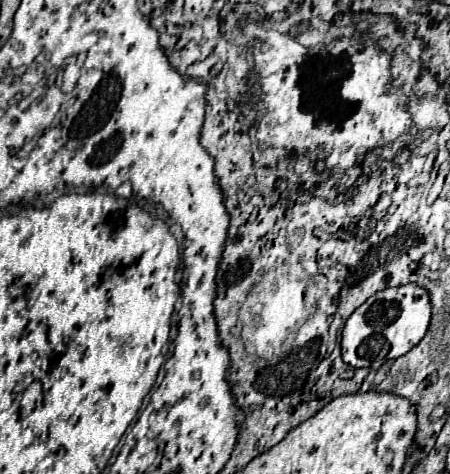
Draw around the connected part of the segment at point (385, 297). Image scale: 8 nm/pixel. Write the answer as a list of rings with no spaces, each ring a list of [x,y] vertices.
[[[408,282],[396,288],[384,288],[372,294],[352,312],[342,330],[342,358],[352,368],[378,370],[386,360],[400,358],[412,350],[426,334],[432,316],[432,302],[426,288]]]

